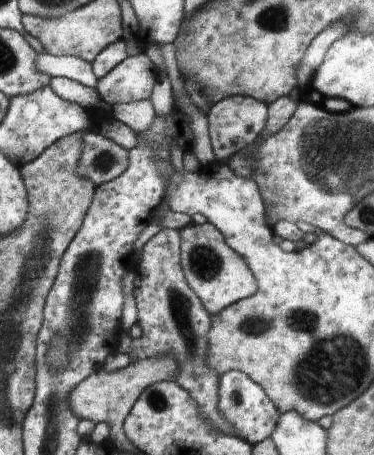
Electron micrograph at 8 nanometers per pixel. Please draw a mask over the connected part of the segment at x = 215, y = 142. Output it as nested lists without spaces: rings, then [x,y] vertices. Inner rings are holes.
[[[235,95],[213,104],[206,117],[210,143],[218,163],[231,159],[258,138],[266,125],[268,105],[250,96]]]

